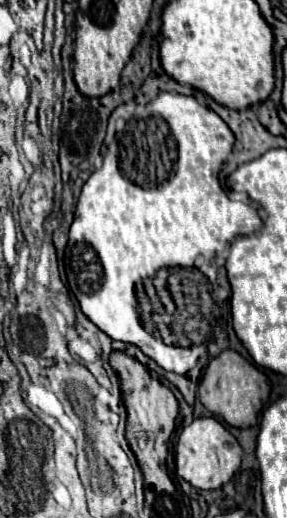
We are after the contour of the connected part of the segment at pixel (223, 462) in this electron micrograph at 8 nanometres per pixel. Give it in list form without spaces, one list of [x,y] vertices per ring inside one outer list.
[[[213,417],[195,419],[183,428],[175,447],[176,474],[197,489],[219,489],[241,465],[243,449],[239,441]]]

